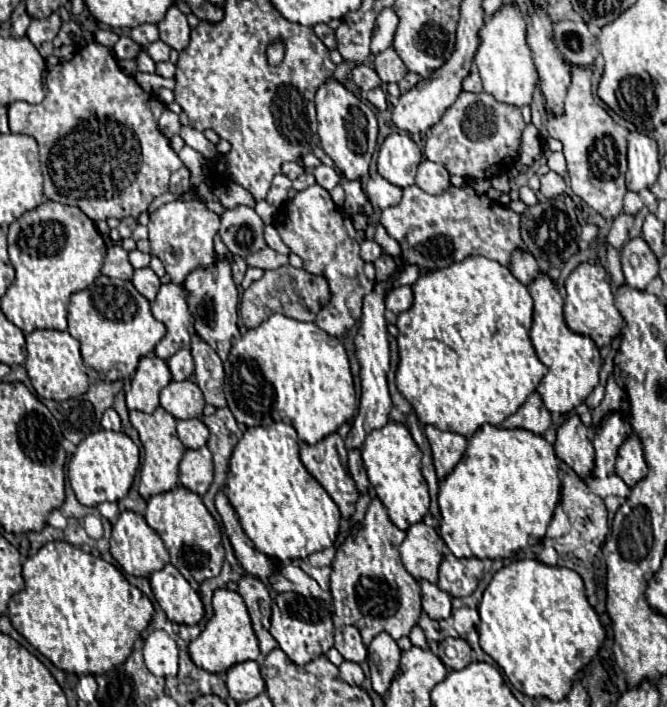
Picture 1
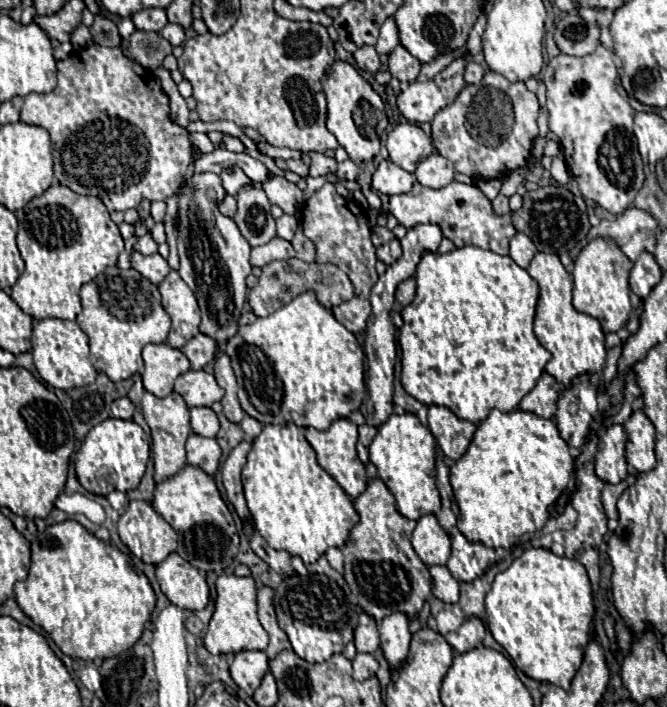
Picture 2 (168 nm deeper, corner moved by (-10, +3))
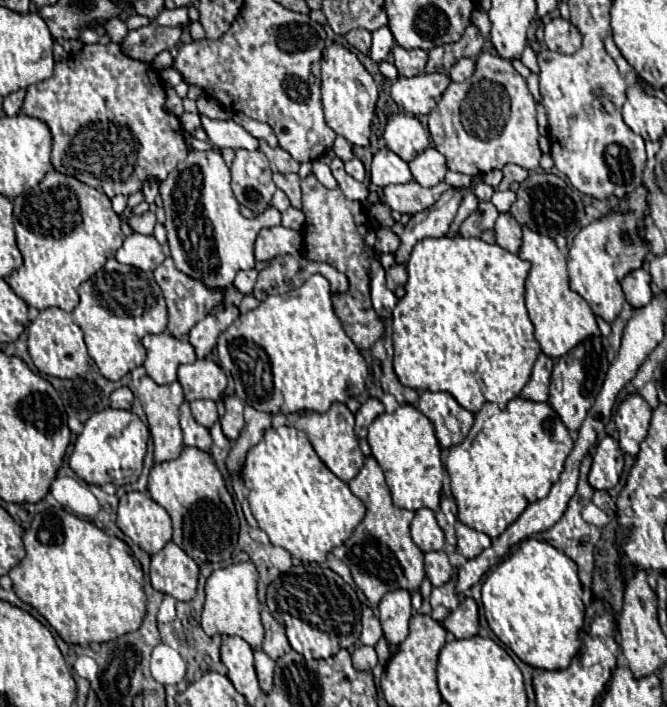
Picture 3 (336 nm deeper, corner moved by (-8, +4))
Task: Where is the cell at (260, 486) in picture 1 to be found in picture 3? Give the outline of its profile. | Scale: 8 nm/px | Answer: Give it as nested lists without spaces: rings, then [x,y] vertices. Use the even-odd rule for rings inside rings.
[[[282,425],[282,427],[270,427],[262,441],[254,447],[250,447],[246,461],[244,461],[244,481],[246,487],[250,489],[248,493],[248,503],[250,503],[250,511],[254,515],[254,519],[258,521],[258,527],[262,531],[266,531],[266,535],[270,537],[272,545],[284,547],[292,557],[300,559],[300,561],[316,561],[322,563],[326,561],[326,555],[342,545],[352,531],[356,529],[356,525],[362,521],[366,507],[362,503],[362,499],[358,499],[344,481],[340,481],[316,455],[316,451],[312,449],[308,437],[304,431],[298,431],[290,425]]]

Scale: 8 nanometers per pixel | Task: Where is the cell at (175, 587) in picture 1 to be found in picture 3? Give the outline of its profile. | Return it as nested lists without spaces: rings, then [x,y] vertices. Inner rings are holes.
[[[174,541],[152,555],[150,581],[156,591],[168,593],[178,601],[190,601],[196,595],[198,565]]]

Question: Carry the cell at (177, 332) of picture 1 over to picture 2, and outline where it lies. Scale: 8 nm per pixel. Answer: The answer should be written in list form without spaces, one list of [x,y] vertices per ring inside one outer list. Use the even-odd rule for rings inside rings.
[[[170,272],[158,286],[162,294],[162,306],[172,318],[172,330],[168,334],[168,344],[172,348],[182,348],[192,336],[198,334],[200,310],[192,290],[180,278],[178,272]]]

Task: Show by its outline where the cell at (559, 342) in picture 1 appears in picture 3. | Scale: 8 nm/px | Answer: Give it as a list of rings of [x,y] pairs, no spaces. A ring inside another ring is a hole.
[[[530,227],[522,229],[522,247],[518,253],[522,259],[530,261],[530,273],[526,277],[526,309],[534,323],[534,335],[542,347],[542,351],[558,359],[566,355],[572,347],[582,343],[592,333],[598,333],[596,317],[590,305],[570,289],[566,257],[558,249],[556,241],[548,235],[538,235],[538,231],[530,231]]]

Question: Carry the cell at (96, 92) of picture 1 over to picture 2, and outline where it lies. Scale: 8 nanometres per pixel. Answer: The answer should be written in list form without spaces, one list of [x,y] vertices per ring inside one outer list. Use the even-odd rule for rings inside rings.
[[[92,44],[82,52],[58,62],[58,86],[50,94],[28,94],[20,120],[44,128],[52,140],[54,176],[60,184],[80,196],[96,196],[108,212],[138,208],[142,200],[166,200],[174,194],[192,164],[192,144],[188,130],[170,120],[170,100],[158,80],[128,60],[120,48]]]

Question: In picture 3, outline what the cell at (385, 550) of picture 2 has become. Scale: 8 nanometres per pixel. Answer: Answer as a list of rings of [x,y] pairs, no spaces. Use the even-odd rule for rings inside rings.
[[[372,455],[364,459],[364,467],[348,485],[352,493],[358,495],[366,505],[366,517],[354,529],[352,537],[344,543],[348,549],[346,563],[352,571],[356,585],[364,591],[372,607],[380,603],[386,591],[402,587],[412,593],[420,587],[424,579],[424,553],[416,547],[416,543],[410,537],[410,521],[414,513],[394,507],[388,485],[384,481],[384,473]]]

